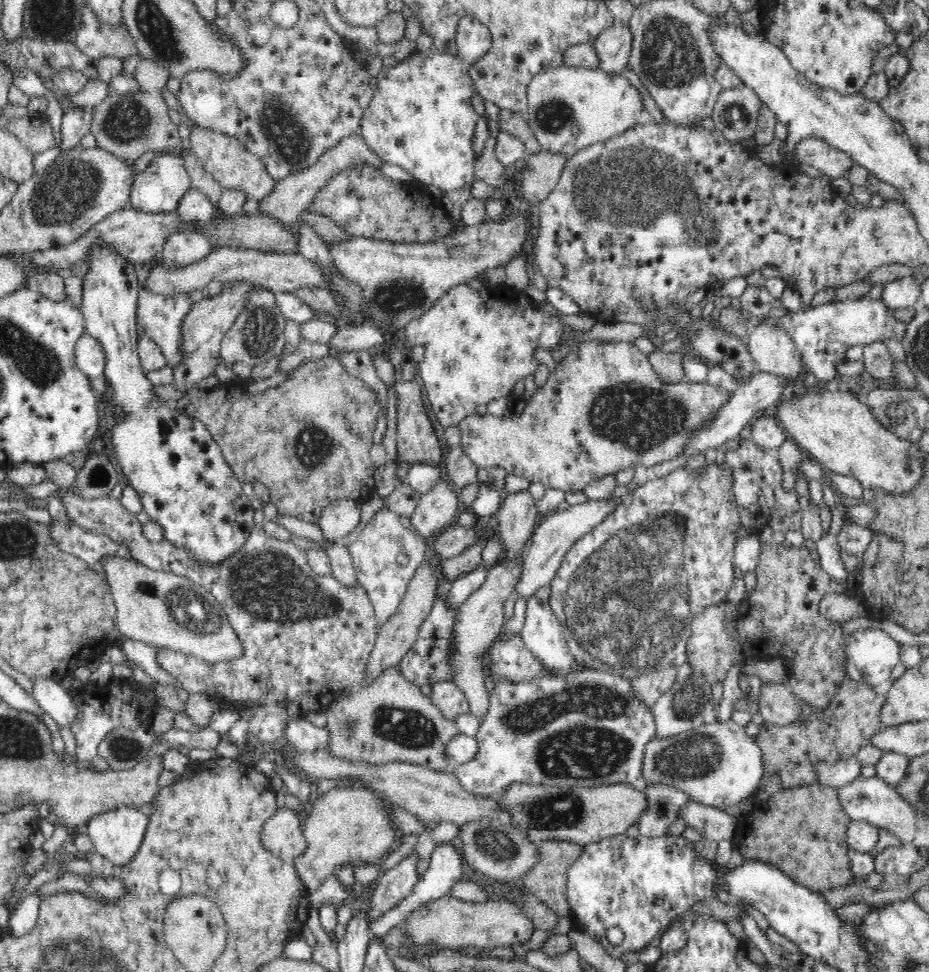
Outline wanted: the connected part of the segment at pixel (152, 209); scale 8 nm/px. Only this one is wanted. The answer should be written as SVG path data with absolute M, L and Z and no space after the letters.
M158 154L149 165L136 174L129 206L147 213L177 212L180 200L192 189L193 182L184 166L182 155Z

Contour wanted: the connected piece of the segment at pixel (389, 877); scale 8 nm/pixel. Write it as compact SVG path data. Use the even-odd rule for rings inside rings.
M414 851L400 864L378 877L377 888L372 896L370 912L368 912L369 926L372 920L382 918L412 893L414 884L421 877L416 869L418 860L418 853Z

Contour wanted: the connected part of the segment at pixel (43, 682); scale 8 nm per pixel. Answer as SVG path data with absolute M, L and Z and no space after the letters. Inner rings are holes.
M52 677L34 678L33 697L38 705L50 714L59 726L71 728L80 720L82 711L59 679Z

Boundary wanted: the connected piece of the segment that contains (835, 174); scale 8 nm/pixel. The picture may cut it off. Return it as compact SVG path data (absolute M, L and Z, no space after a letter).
M808 137L800 141L795 154L800 157L800 161L818 168L832 179L846 177L850 168L858 165L848 153L832 147L820 137Z

